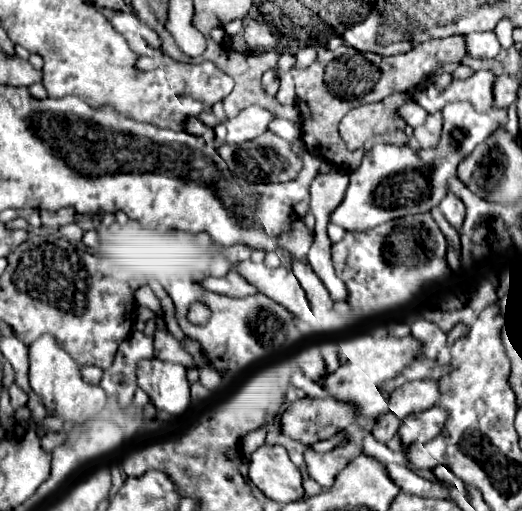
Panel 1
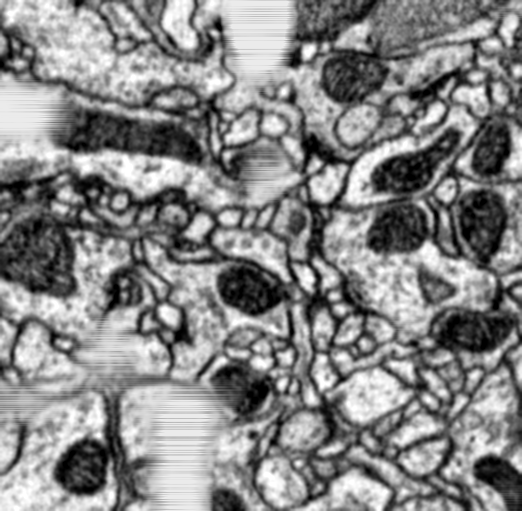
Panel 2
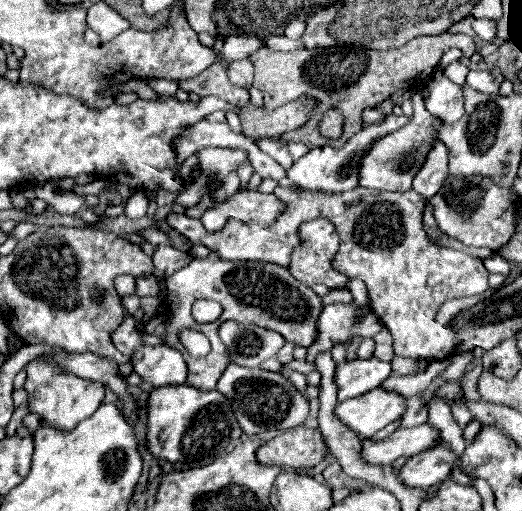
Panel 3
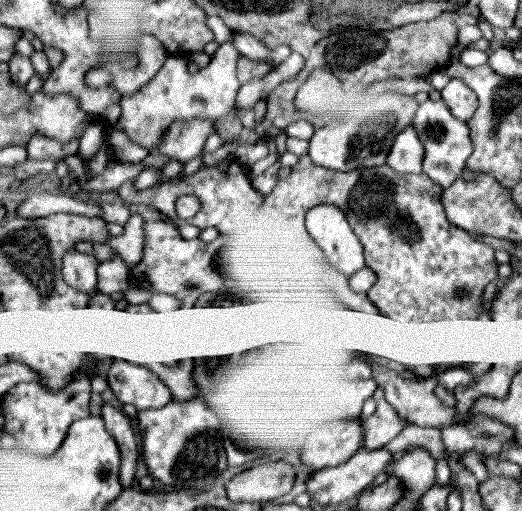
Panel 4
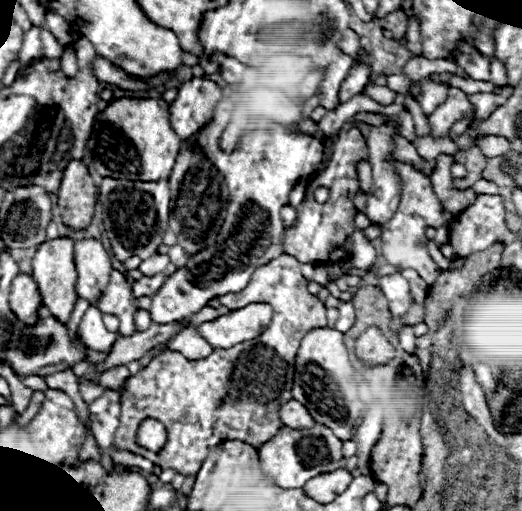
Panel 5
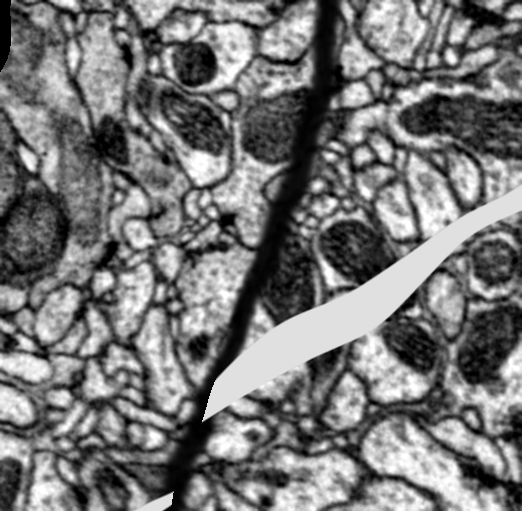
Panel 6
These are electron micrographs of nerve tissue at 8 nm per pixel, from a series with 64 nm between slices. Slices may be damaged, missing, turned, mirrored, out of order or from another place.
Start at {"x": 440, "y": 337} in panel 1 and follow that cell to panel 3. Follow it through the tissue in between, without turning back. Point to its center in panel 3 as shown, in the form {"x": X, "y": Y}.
{"x": 469, "y": 384}

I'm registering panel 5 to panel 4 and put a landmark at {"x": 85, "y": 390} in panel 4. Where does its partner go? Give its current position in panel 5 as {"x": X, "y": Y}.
{"x": 201, "y": 56}

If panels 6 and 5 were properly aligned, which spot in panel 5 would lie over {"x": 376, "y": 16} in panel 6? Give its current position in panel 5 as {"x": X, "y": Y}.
{"x": 75, "y": 448}

